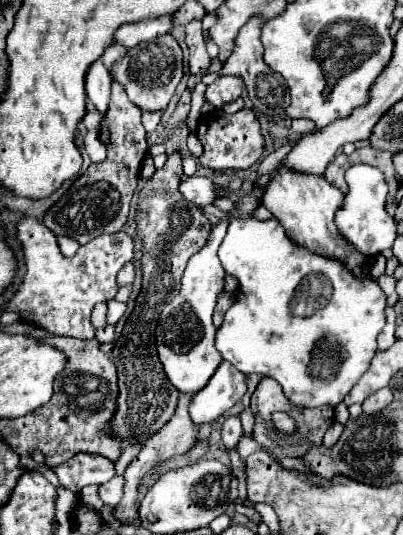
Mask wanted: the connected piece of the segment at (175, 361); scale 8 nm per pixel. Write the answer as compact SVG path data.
M277 170L261 176L261 180L255 188L241 194L241 198L235 202L235 210L231 210L227 214L227 218L221 218L211 228L205 246L197 254L193 254L187 262L179 294L165 306L165 310L159 316L159 324L155 330L159 360L165 368L165 374L169 376L171 384L177 386L177 390L183 394L195 394L197 390L201 390L205 386L205 382L209 382L209 378L215 374L219 364L223 362L221 354L217 354L217 348L213 344L215 342L215 326L211 320L213 308L215 308L219 292L223 290L223 278L225 278L223 264L217 258L217 248L225 238L231 218L251 218L253 212L261 206L263 192L275 174L277 174Z

